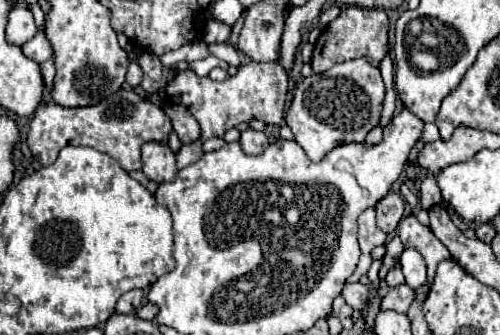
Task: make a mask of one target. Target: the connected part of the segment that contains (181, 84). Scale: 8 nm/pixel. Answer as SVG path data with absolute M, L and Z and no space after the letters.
M244 63L238 67L238 73L224 79L212 81L210 77L196 77L192 71L174 73L168 83L162 87L162 93L168 101L184 105L200 123L200 139L192 143L182 143L178 151L178 169L198 161L202 157L202 143L212 137L222 137L224 131L236 127L238 123L248 123L250 119L264 121L266 125L280 125L284 119L284 101L288 91L288 73L280 63Z

